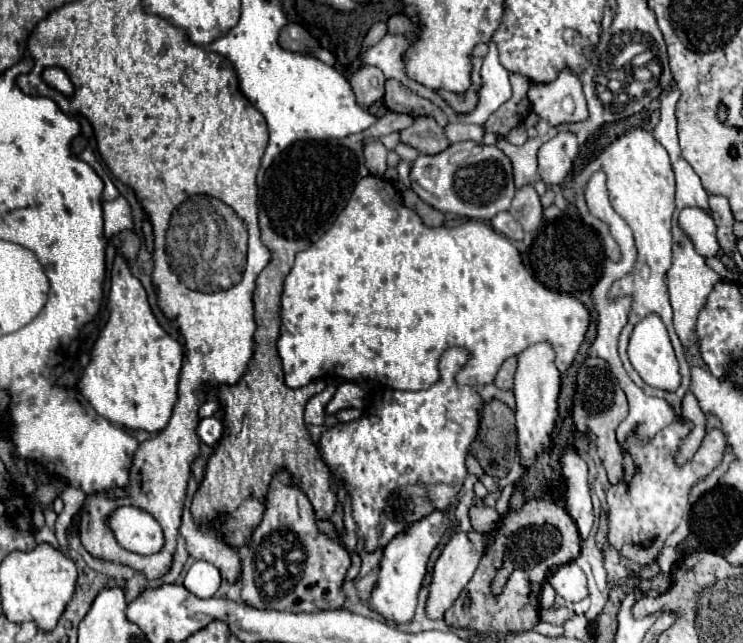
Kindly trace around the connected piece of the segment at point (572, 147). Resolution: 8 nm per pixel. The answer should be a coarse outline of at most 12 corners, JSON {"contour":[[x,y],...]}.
{"contour":[[559,132],[537,152],[537,174],[563,186],[579,152],[577,136]]}

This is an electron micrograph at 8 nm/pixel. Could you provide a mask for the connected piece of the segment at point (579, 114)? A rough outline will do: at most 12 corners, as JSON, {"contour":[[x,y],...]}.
{"contour":[[563,70],[531,84],[529,102],[549,126],[583,122],[581,80]]}

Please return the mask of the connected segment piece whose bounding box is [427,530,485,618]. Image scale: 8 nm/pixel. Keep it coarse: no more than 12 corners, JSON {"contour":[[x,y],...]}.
{"contour":[[457,532],[441,552],[427,614],[443,618],[473,578],[483,536]]}

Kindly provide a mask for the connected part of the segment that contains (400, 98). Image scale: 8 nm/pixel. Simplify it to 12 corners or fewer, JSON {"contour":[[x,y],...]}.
{"contour":[[395,80],[385,86],[389,110],[429,116],[445,126],[443,112]]}

